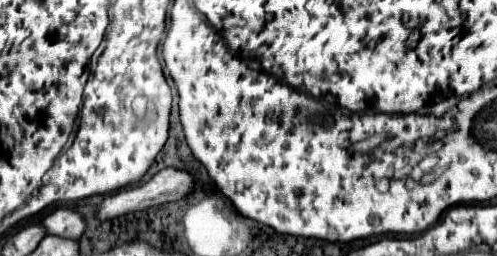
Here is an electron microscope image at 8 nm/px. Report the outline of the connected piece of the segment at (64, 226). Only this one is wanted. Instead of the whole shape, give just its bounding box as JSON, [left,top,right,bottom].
[43,207,87,239]

